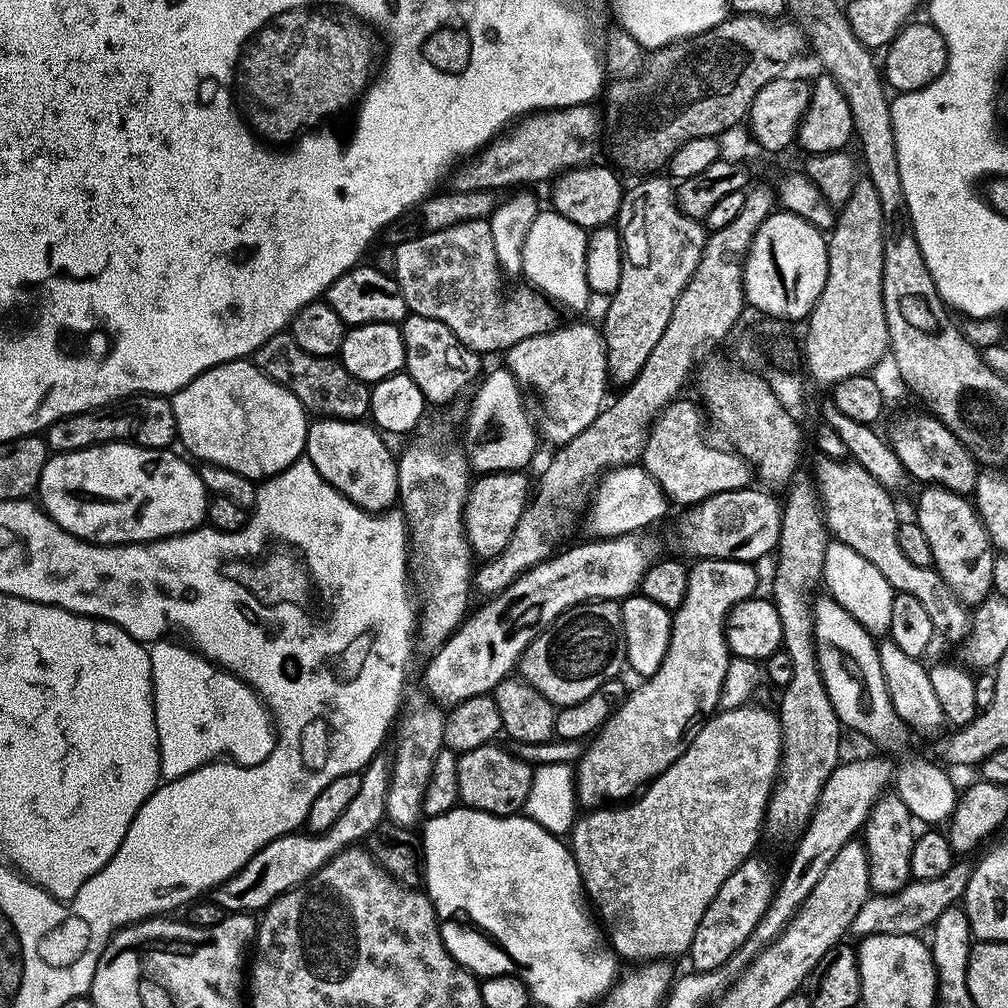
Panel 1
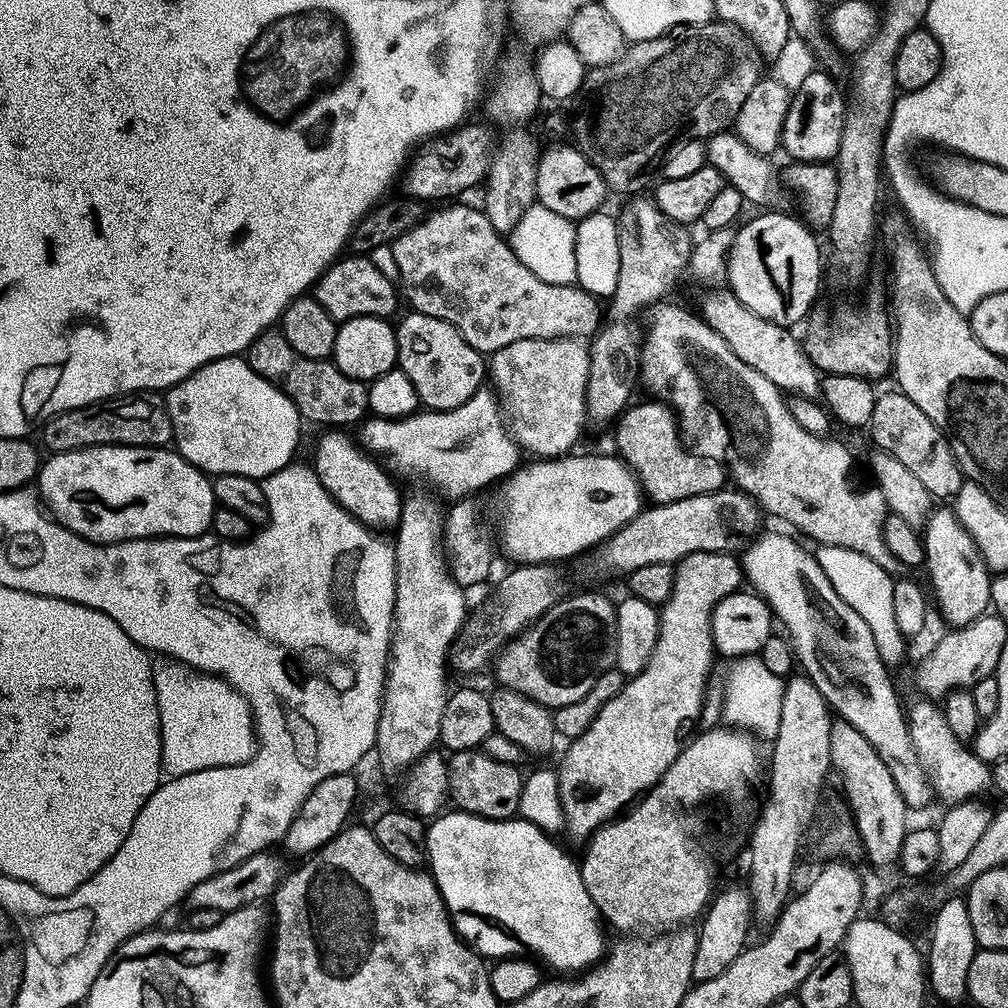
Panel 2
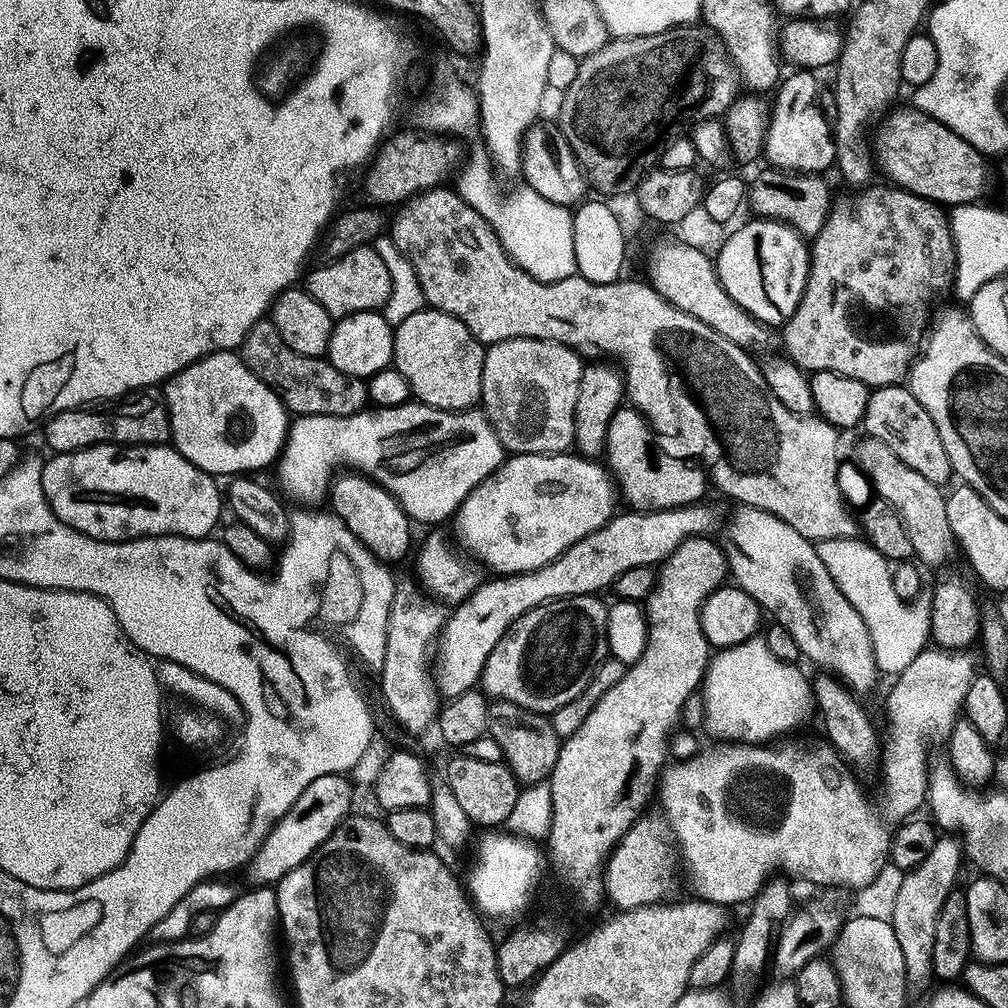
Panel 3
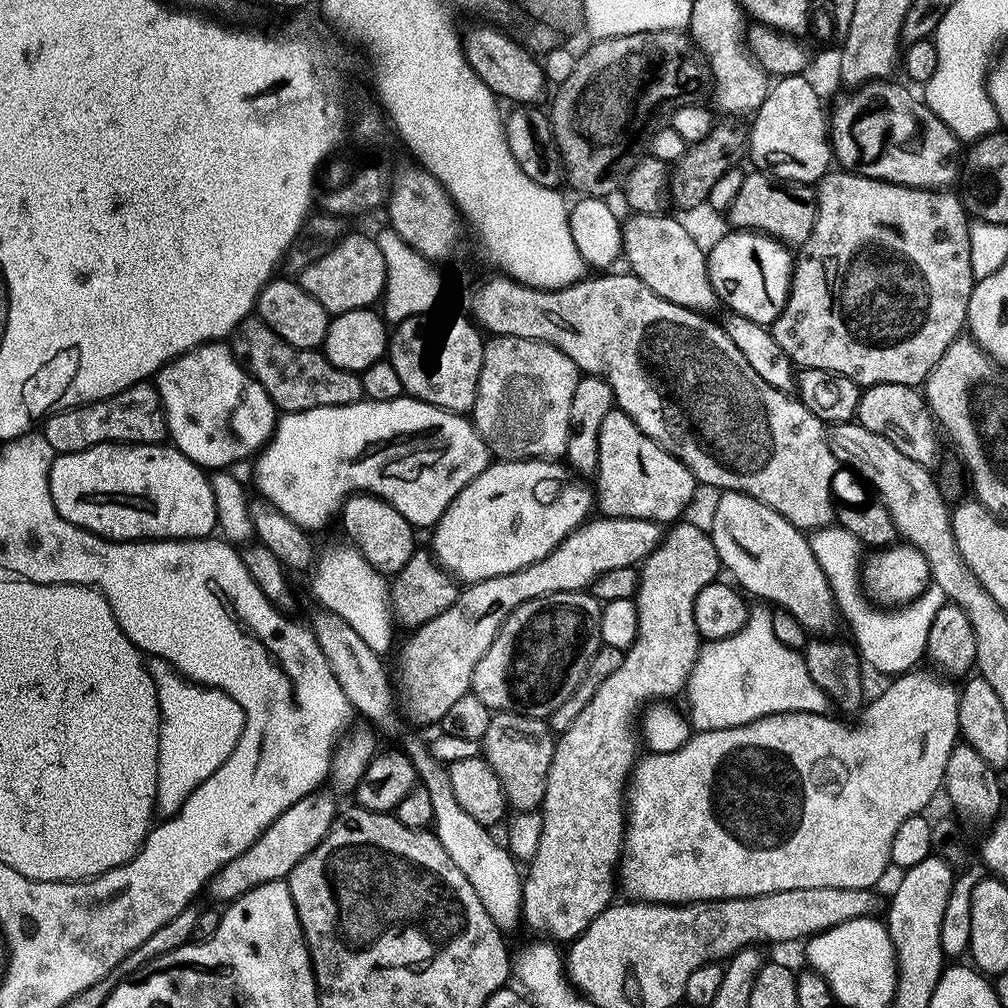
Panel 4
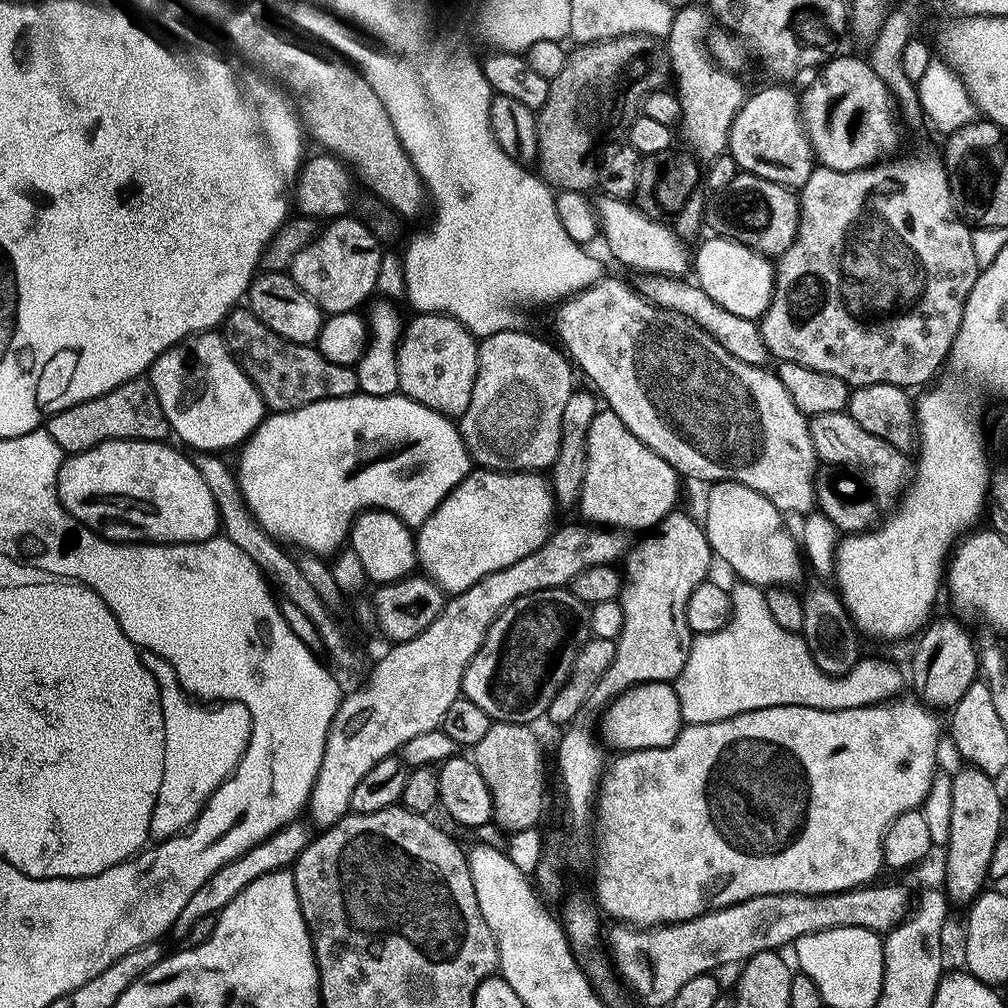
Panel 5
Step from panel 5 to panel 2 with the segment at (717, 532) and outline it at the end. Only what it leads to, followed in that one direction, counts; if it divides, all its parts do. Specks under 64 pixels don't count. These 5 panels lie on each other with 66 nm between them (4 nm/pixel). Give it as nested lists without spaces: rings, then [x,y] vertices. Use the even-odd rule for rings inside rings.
[[[766,532],[757,535],[742,553],[742,572],[747,583],[749,580],[764,598],[773,617],[784,623],[783,631],[792,642],[799,667],[818,686],[833,713],[864,735],[881,756],[908,808],[926,807],[928,799],[931,801],[934,796],[932,785],[912,747],[905,709],[902,704],[900,708],[896,688],[888,677],[889,665],[878,654],[878,646],[874,646],[870,626],[866,626],[854,606],[842,602],[842,594],[830,586],[830,578],[826,578],[815,555],[807,552],[799,539]]]

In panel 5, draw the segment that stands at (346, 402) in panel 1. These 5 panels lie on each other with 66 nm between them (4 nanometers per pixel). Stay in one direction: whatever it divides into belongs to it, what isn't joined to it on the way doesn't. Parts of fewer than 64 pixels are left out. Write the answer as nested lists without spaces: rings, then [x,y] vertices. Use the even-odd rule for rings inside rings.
[[[247,306],[233,308],[222,325],[222,335],[242,374],[250,378],[250,382],[264,399],[265,409],[289,412],[310,406],[314,402],[357,395],[358,374],[355,367],[338,366],[330,362],[330,358],[322,358],[320,351],[313,345],[278,338],[274,330],[262,326],[262,322],[254,318]]]

